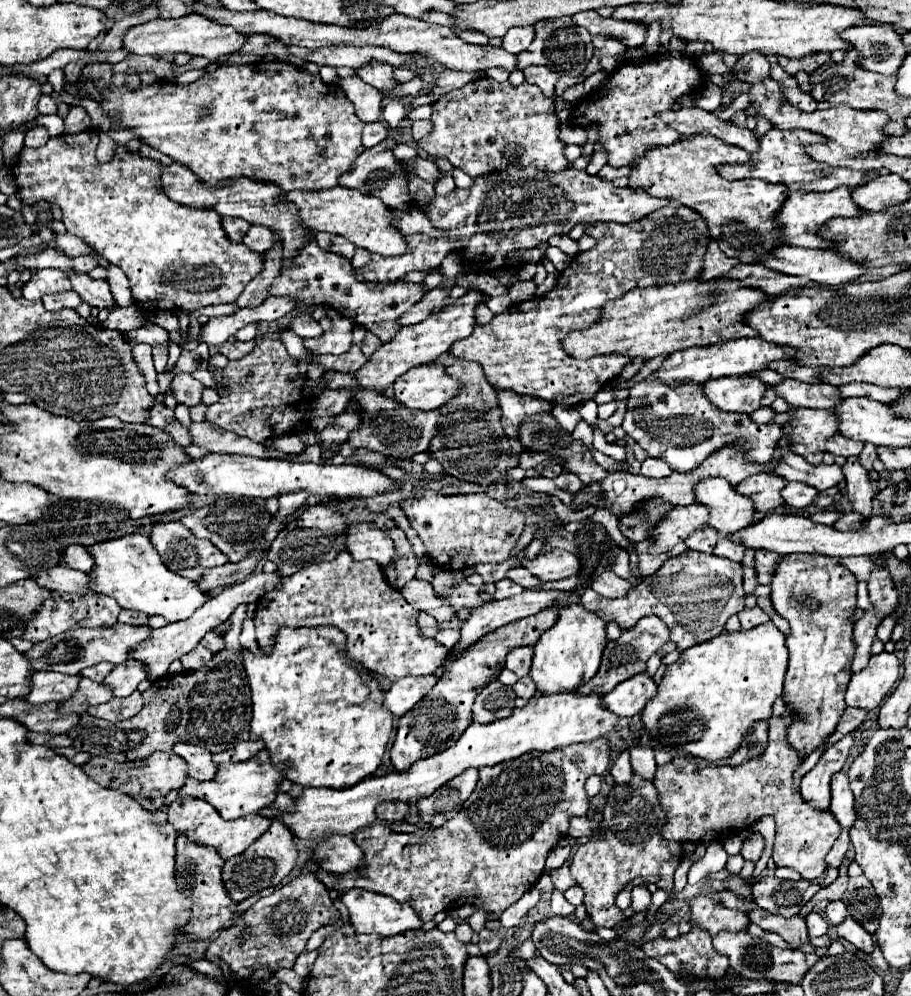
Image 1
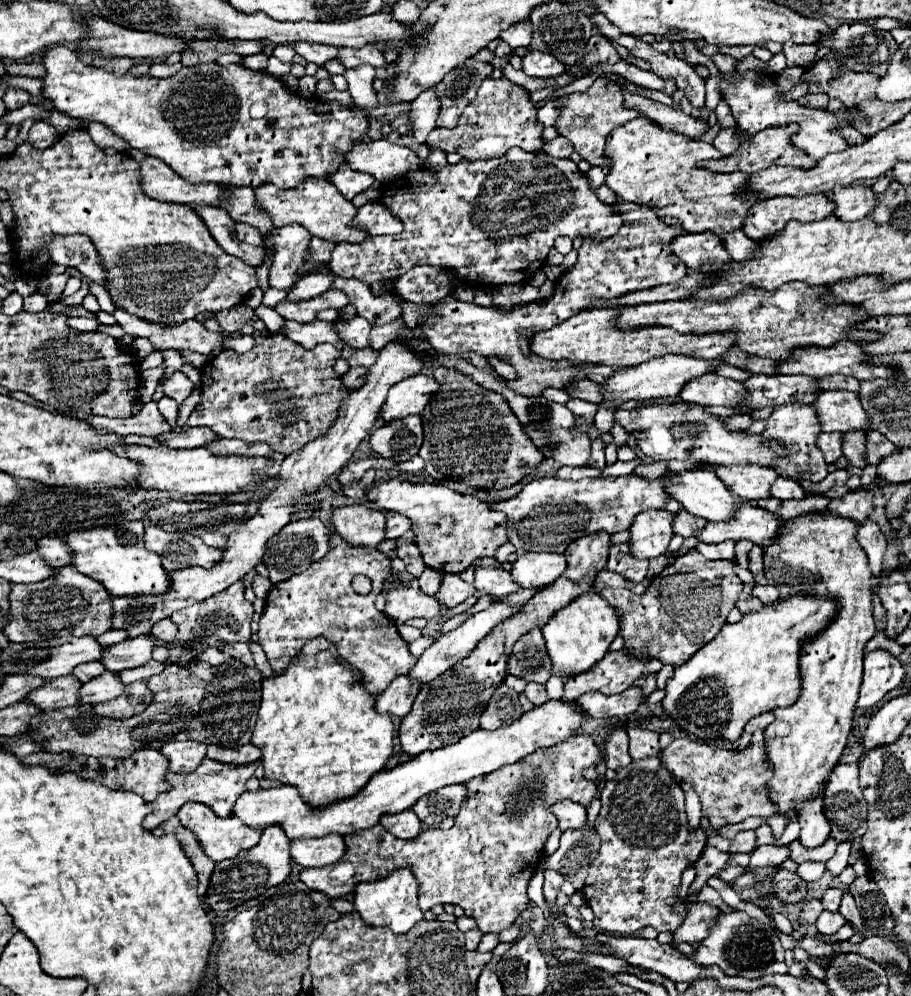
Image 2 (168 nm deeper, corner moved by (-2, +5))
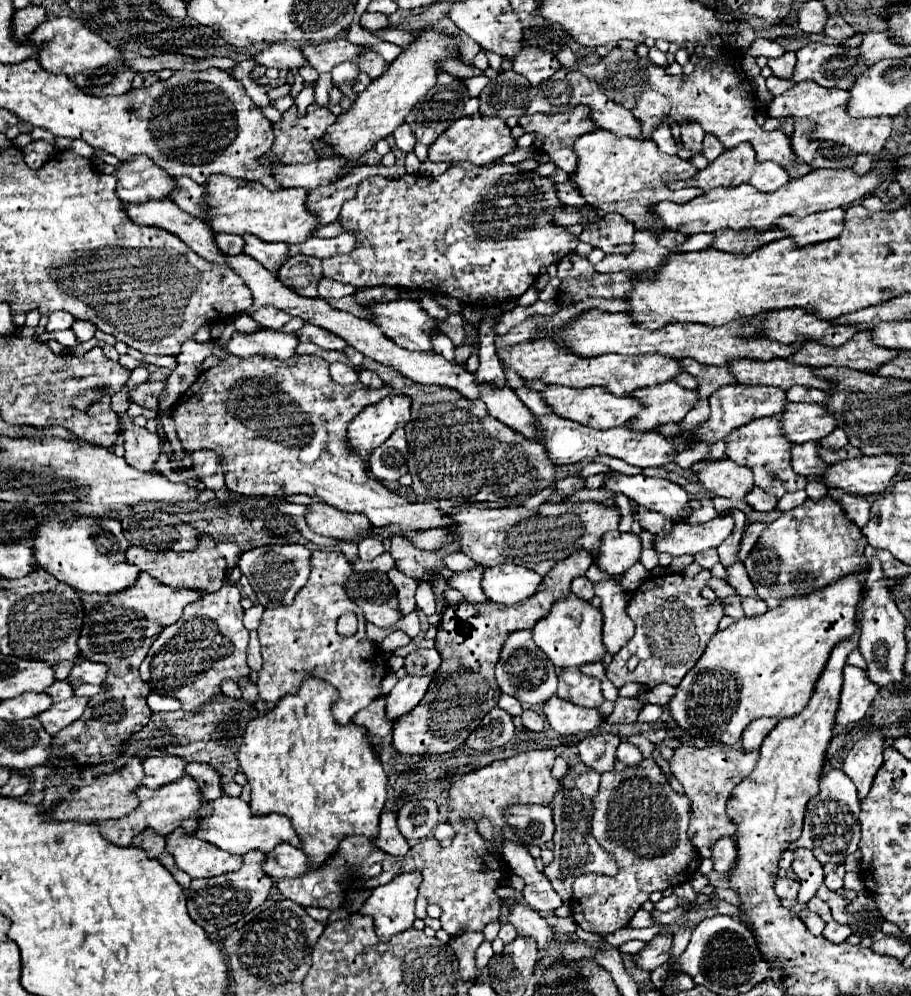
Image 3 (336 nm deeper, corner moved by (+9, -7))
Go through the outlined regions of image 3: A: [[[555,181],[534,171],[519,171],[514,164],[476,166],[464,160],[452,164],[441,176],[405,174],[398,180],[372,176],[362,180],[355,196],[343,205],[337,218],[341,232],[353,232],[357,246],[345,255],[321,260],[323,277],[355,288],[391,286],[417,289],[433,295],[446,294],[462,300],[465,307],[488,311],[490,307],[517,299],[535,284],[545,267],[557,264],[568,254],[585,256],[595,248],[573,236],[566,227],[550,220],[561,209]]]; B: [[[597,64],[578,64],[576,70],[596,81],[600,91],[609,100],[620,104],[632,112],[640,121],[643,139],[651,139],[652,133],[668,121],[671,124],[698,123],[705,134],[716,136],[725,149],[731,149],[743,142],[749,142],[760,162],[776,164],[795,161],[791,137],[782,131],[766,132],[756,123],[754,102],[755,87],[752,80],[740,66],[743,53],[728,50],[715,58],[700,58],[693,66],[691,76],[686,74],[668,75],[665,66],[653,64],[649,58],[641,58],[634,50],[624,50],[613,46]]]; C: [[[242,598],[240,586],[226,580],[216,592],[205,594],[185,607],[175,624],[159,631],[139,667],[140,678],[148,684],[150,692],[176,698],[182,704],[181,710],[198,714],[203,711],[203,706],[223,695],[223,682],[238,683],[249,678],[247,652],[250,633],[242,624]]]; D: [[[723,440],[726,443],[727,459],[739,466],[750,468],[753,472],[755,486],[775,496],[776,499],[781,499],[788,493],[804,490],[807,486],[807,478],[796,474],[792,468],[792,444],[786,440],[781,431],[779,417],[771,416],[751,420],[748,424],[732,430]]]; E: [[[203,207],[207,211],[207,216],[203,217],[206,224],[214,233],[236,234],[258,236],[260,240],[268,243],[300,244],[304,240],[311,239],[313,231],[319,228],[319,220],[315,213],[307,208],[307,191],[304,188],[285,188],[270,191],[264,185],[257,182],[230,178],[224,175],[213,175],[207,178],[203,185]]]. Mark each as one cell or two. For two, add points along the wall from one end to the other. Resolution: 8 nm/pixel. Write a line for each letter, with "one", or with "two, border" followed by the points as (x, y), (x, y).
A: one
B: one
C: one
D: one
E: one

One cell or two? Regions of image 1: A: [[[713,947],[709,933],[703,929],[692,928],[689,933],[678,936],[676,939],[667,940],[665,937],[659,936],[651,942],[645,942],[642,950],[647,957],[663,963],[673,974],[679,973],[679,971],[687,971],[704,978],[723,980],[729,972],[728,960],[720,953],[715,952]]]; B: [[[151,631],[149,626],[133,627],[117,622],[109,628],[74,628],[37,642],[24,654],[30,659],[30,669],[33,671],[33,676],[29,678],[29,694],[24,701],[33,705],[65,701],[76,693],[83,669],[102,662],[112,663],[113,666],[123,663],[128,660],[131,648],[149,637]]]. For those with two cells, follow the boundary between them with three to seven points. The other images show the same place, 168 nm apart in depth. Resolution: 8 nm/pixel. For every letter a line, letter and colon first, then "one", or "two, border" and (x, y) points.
A: one
B: two, border (33, 672), (45, 670), (66, 675), (79, 674)

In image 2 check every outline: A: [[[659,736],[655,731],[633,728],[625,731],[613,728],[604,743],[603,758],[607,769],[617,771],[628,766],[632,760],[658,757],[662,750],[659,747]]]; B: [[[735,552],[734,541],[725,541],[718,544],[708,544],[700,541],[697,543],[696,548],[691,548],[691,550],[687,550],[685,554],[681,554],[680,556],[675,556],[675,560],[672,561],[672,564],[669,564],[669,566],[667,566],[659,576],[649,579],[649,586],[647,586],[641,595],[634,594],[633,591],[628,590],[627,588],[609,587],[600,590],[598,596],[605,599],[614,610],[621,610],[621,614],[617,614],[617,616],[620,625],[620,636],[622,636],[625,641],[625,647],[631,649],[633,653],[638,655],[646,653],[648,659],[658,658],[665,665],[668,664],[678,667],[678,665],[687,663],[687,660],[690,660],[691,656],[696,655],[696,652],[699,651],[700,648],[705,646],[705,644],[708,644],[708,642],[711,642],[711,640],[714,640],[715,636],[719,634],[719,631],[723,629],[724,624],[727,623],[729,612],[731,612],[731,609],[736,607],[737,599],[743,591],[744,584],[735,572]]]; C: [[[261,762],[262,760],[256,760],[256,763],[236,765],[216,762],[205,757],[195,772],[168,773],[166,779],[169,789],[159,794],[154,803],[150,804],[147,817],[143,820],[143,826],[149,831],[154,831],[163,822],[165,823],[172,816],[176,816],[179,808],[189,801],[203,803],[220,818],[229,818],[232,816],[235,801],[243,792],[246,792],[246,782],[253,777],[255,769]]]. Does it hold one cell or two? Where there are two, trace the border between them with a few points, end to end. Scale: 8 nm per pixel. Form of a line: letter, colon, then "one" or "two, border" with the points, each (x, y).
A: two, border (628, 731), (628, 754), (632, 759)
B: two, border (696, 546), (703, 556), (733, 560)
C: one

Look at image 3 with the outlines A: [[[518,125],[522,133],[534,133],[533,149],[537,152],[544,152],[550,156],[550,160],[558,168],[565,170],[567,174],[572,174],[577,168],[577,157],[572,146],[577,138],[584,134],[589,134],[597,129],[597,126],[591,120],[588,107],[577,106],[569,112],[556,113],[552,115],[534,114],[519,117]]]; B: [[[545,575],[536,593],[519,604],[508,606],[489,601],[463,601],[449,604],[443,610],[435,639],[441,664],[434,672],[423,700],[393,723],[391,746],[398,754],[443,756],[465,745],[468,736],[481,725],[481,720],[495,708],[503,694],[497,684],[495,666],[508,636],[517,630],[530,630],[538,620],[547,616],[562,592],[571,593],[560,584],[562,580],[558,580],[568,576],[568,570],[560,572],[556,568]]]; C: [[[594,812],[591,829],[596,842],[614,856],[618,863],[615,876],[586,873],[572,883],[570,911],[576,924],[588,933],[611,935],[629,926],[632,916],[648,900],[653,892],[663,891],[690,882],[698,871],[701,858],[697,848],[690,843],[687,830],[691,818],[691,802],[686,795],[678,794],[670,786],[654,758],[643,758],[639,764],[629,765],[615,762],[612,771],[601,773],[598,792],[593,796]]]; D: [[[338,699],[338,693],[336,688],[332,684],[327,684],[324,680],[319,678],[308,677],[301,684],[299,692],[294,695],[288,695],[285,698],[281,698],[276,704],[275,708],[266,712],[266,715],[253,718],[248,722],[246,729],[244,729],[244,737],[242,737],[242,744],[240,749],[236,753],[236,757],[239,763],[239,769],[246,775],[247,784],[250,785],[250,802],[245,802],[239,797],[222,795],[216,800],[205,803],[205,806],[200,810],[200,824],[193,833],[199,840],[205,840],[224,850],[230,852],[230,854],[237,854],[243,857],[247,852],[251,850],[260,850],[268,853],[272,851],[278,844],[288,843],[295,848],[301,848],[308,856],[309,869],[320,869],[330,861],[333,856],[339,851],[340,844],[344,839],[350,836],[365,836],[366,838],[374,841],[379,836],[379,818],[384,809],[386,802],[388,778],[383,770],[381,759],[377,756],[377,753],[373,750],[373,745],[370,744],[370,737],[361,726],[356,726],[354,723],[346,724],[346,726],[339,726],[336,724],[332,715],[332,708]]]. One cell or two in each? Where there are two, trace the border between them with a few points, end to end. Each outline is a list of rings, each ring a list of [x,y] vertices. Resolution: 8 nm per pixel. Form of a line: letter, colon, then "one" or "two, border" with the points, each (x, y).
A: one
B: one
C: one
D: two, border (249, 803), (249, 809), (255, 814), (283, 814), (290, 821), (301, 847)

